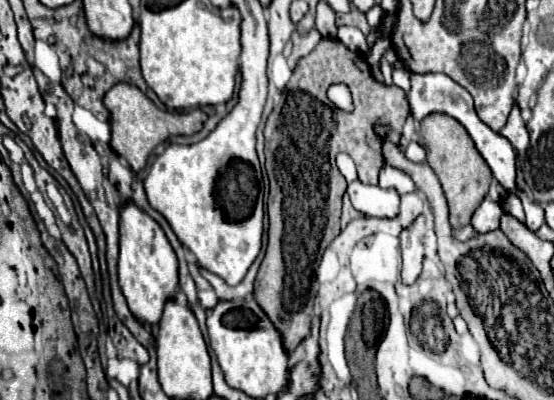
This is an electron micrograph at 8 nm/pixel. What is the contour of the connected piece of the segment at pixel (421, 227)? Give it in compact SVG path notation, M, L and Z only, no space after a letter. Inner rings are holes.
M419 217L411 227L401 231L401 253L403 253L403 271L401 281L413 285L421 275L423 265L423 245L421 237L425 231L425 217Z

